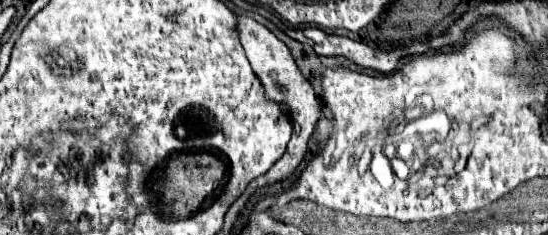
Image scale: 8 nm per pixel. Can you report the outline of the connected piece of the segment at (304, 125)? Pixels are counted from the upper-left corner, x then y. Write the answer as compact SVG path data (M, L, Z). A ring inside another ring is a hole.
M237 17L239 19L239 37L241 37L241 45L251 61L251 67L255 69L257 77L263 81L265 89L267 89L267 97L275 99L283 109L285 113L291 117L291 123L293 123L293 135L291 137L291 143L289 143L289 153L285 153L273 167L271 171L267 171L263 177L257 177L255 179L255 191L261 189L261 187L267 187L267 185L275 185L287 177L291 177L295 173L295 169L299 167L299 163L303 161L305 157L305 151L307 151L307 143L315 131L315 125L321 117L321 101L317 99L315 91L313 91L313 85L309 83L309 79L299 71L291 51L287 49L287 45L283 41L279 41L267 27L263 27L261 23L257 23L255 19L251 17Z

